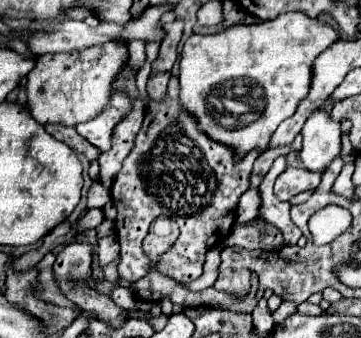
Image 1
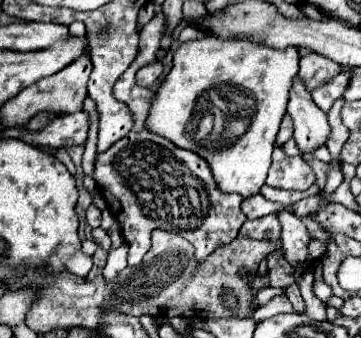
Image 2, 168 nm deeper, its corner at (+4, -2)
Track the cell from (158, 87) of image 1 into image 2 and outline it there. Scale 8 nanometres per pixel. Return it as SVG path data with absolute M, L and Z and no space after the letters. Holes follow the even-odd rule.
M156 61L156 63L152 63L152 65L142 67L142 69L136 73L136 83L142 85L142 87L152 87L160 75L162 75L162 63Z

